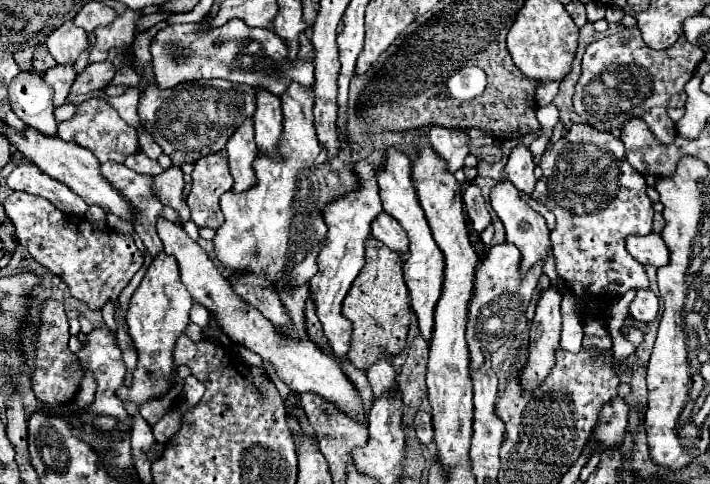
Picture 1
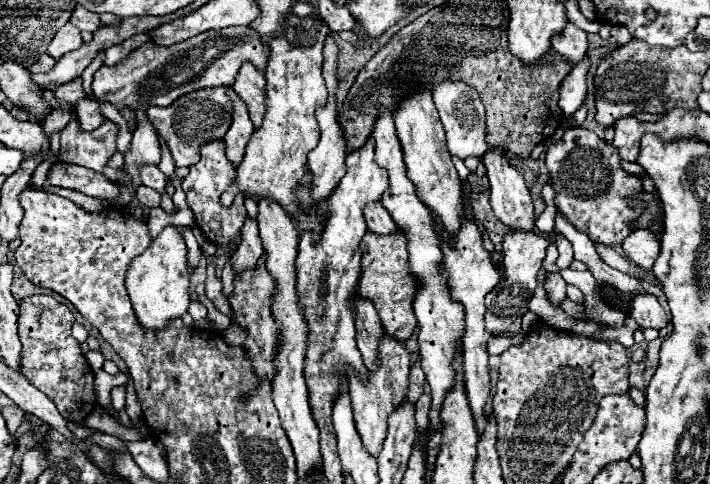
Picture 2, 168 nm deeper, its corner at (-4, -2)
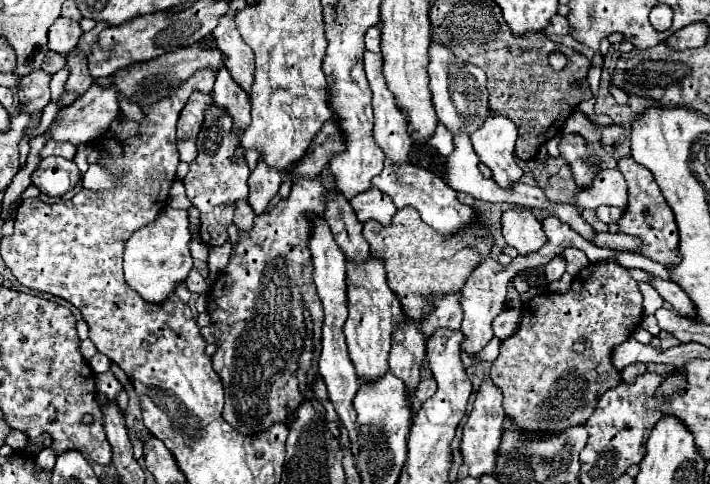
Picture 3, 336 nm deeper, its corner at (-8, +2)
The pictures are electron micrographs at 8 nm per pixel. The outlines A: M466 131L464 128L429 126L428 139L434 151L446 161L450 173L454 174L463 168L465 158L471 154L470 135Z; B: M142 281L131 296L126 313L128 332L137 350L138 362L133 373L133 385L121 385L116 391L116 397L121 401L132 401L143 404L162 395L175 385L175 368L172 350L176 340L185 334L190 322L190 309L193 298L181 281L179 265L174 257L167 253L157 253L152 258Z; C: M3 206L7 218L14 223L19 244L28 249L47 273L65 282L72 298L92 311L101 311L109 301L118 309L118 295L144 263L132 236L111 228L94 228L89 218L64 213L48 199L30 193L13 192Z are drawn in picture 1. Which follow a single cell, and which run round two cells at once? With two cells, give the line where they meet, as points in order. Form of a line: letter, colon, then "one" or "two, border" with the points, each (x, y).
A: one
B: one
C: one

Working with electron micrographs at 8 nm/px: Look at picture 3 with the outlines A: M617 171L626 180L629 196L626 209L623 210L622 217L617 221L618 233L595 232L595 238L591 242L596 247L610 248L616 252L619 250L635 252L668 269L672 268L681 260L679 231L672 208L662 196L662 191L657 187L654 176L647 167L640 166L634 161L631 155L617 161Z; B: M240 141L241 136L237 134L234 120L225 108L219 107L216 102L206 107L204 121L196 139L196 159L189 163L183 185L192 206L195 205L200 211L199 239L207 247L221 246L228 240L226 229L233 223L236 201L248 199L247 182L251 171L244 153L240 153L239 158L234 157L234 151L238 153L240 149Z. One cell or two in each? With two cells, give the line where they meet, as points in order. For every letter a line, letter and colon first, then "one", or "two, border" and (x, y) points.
A: two, border (618, 233), (622, 232), (636, 236), (640, 240), (636, 251)
B: one

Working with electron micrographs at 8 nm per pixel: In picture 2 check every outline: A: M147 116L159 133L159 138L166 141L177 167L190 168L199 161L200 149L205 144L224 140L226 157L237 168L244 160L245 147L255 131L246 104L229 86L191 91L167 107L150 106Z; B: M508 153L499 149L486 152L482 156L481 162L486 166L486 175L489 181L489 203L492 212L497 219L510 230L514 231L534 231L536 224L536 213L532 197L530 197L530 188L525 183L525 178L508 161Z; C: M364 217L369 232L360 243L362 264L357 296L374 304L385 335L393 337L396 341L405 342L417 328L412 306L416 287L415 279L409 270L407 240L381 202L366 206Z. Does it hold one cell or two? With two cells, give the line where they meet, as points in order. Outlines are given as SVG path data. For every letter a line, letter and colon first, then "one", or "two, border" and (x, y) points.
A: two, border (229, 87), (227, 94), (232, 103), (231, 123), (224, 133), (223, 139)
B: one
C: two, border (399, 231), (384, 235), (369, 232)

